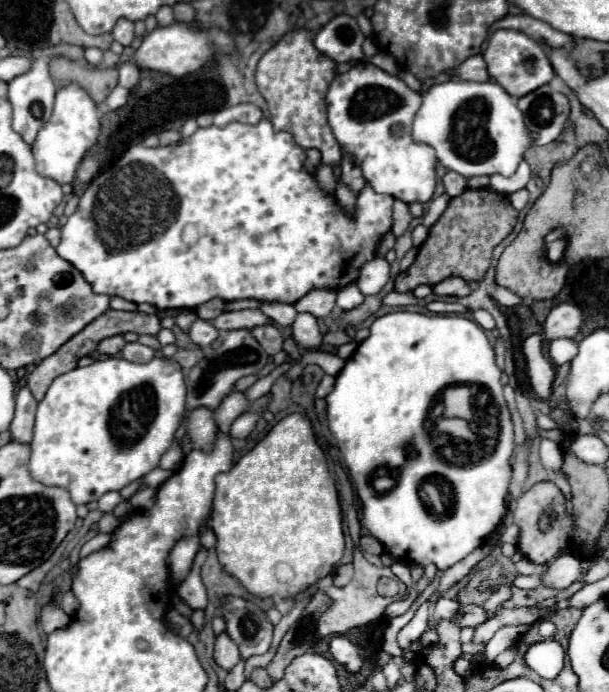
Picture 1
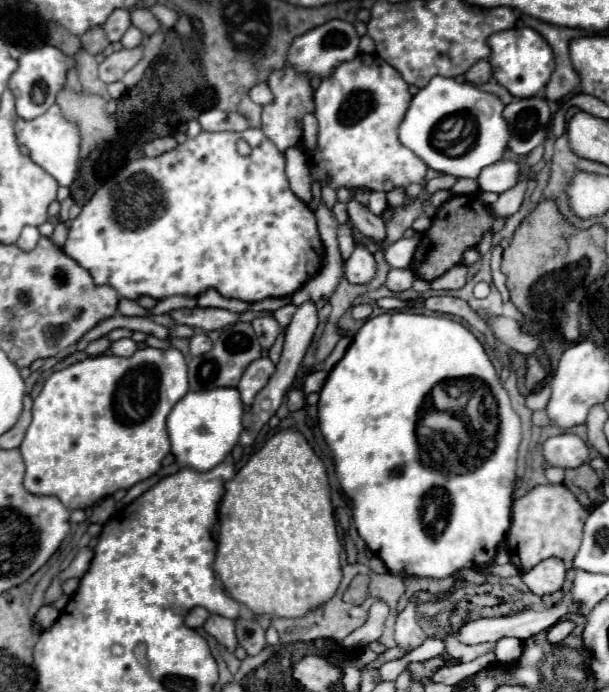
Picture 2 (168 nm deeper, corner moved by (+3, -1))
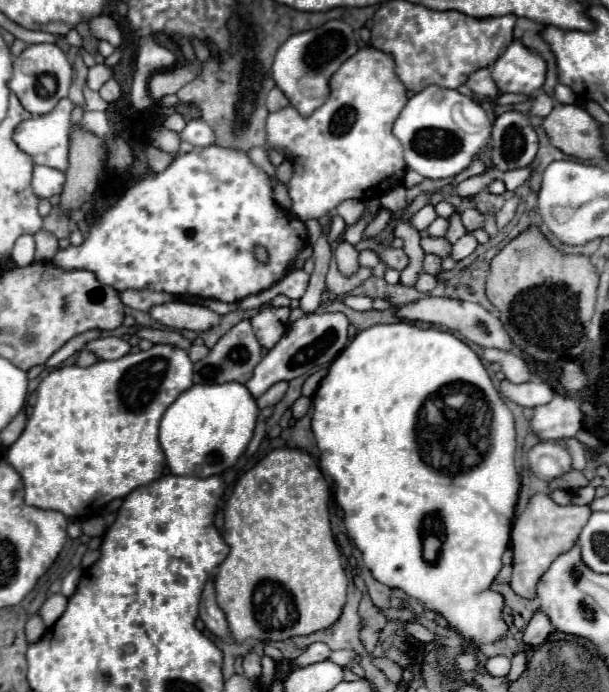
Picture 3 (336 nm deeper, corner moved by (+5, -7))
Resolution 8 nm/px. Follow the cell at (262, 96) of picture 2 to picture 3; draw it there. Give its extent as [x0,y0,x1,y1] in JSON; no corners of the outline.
[266,45,408,221]

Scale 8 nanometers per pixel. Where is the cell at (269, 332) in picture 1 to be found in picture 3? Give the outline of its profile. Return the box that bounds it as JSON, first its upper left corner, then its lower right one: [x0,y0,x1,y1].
[250,305,290,349]

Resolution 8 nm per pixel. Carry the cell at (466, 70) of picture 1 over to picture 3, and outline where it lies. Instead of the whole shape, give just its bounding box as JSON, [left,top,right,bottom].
[466,69,498,97]

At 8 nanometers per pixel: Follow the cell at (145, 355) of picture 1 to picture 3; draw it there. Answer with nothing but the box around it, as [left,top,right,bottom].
[84,337,130,359]

